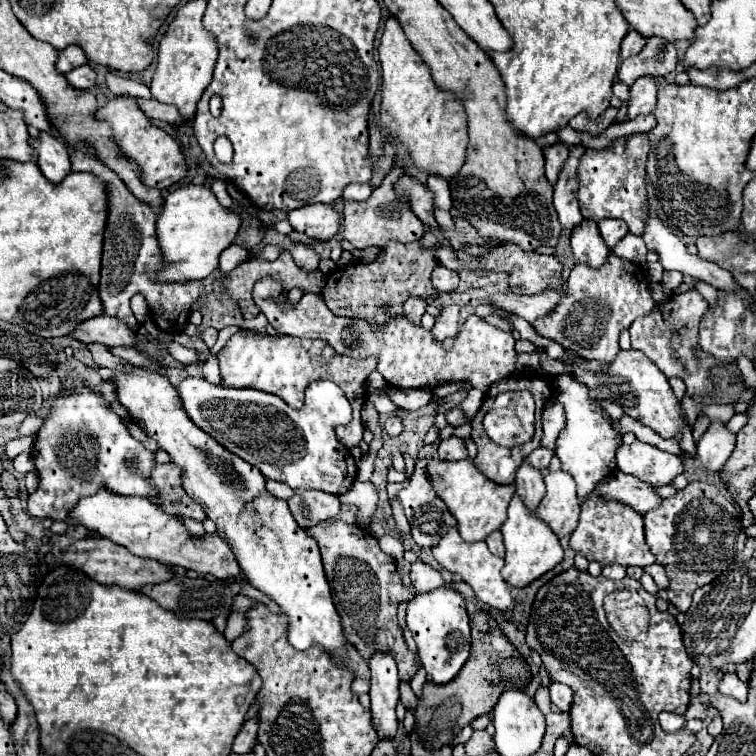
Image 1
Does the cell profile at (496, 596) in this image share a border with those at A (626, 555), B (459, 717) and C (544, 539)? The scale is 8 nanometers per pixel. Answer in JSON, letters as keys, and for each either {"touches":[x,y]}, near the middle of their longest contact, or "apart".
{"A":"apart","B":{"touches":[481,602]},"C":{"touches":[501,575]}}

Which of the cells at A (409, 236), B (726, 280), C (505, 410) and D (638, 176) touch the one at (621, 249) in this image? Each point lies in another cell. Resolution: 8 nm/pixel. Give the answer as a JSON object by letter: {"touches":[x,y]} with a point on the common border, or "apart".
{"A":"apart","B":{"touches":[644,243]},"C":"apart","D":{"touches":[635,233]}}

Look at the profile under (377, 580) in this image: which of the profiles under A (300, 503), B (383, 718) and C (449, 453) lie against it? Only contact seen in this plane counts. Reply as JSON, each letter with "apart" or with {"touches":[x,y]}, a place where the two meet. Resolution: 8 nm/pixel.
{"A":{"touches":[320,522]},"B":{"touches":[393,658]},"C":"apart"}

